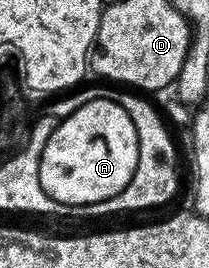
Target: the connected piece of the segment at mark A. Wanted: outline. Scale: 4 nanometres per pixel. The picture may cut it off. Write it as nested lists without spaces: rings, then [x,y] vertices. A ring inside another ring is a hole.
[[[96,95],[59,120],[48,143],[44,143],[38,168],[40,187],[44,187],[46,194],[62,205],[70,201],[98,203],[98,197],[106,197],[106,193],[114,193],[114,189],[122,189],[122,185],[126,185],[130,169],[134,169],[134,129],[130,129],[130,121],[126,121],[126,113],[122,113],[118,105],[106,105],[105,95]]]

